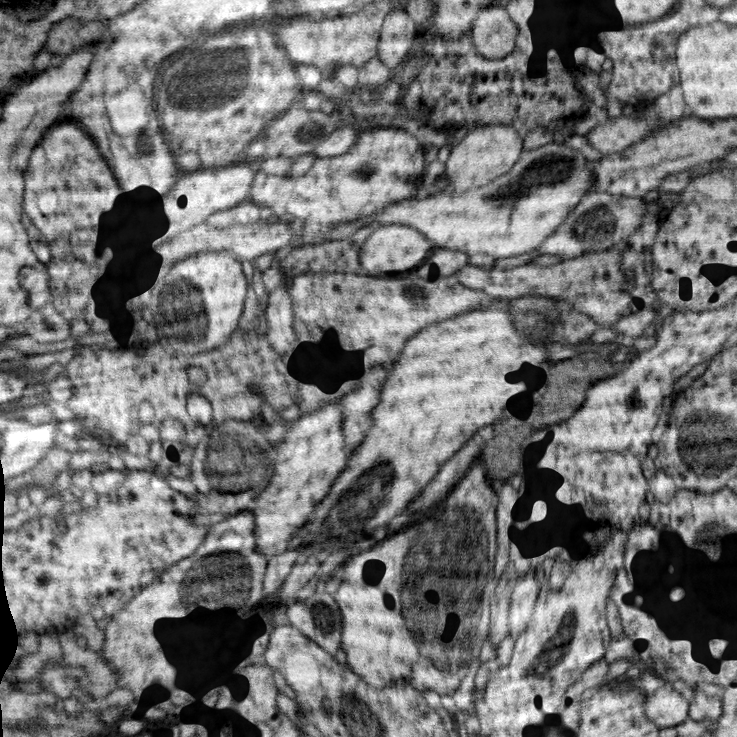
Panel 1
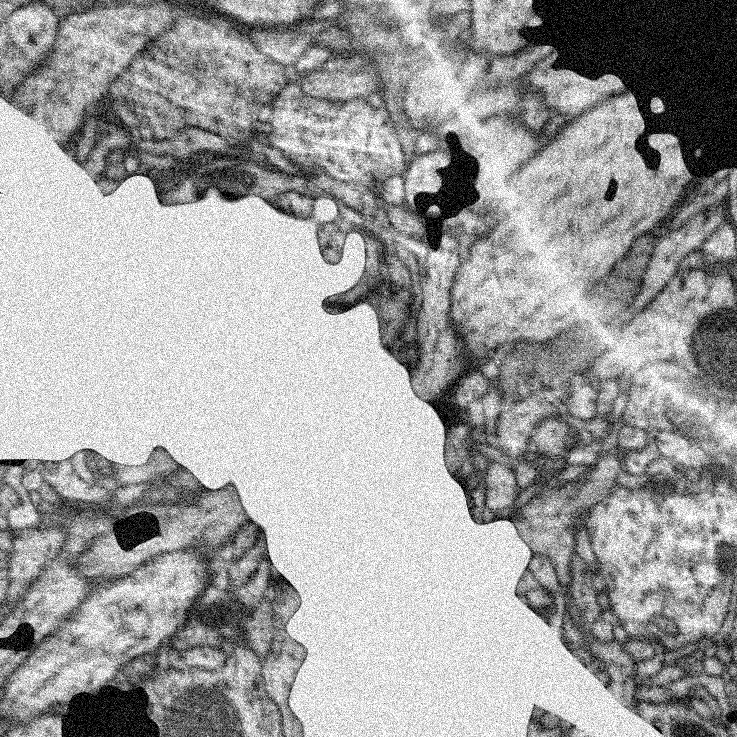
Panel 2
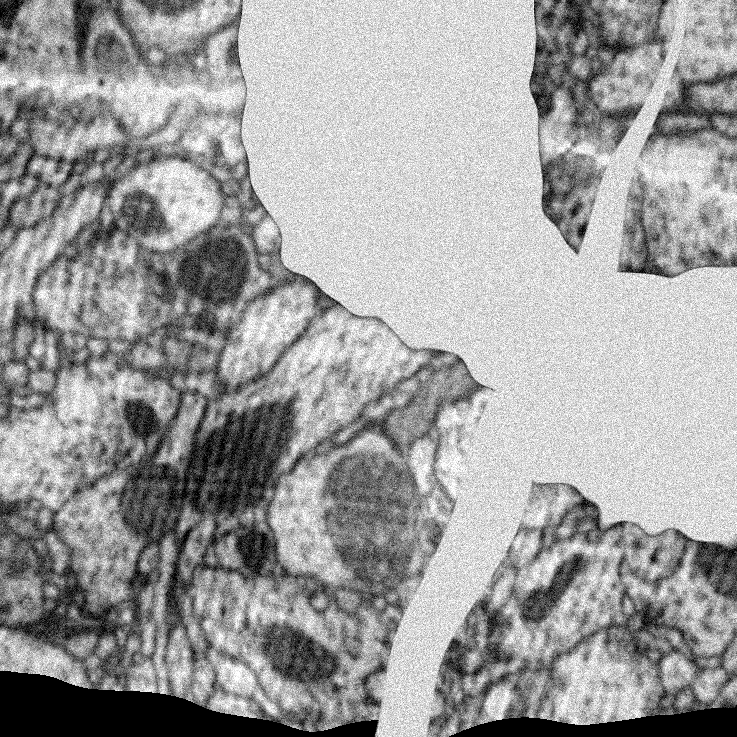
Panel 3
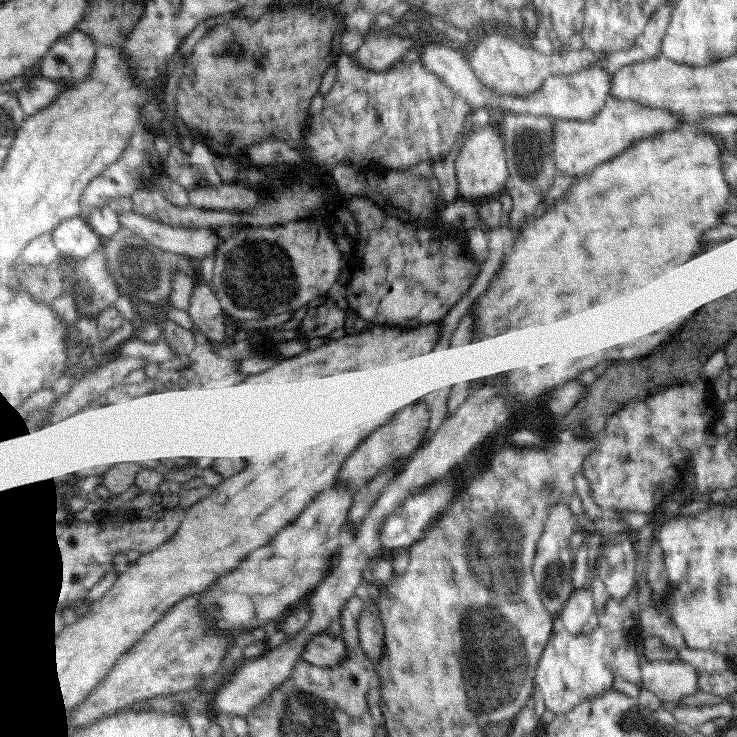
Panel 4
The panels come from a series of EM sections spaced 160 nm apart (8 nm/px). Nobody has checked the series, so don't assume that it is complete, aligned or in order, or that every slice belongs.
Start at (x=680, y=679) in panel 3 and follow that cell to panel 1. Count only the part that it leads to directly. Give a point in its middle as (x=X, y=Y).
(x=668, y=708)

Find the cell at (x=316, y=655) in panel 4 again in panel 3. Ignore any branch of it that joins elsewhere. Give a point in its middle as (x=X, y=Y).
(x=312, y=663)

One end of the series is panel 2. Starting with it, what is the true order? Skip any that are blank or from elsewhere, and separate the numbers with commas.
2, 4, 1, 3

